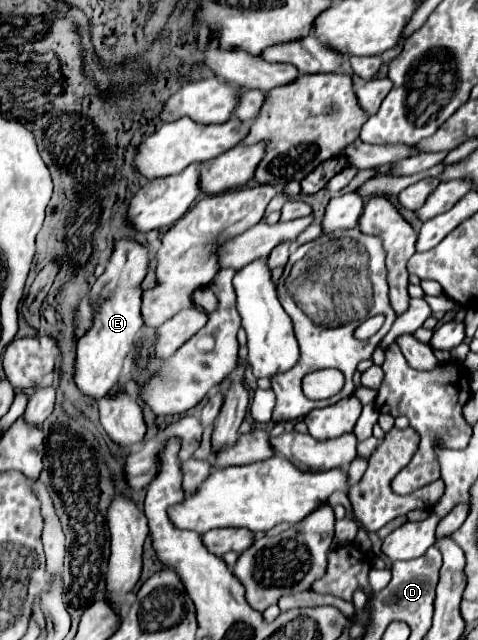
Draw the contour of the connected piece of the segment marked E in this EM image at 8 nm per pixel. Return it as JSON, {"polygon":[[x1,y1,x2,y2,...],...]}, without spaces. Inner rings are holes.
{"polygon":[[118,239,112,259,104,271,102,277,94,283,90,291,90,303,94,307,92,325,86,331,86,335,80,337,78,353,76,353,76,385,78,389,92,397,100,399,104,397,118,381,118,375,122,373,124,359,132,351,138,331,142,327,140,317,140,297,142,297,142,281,148,273,148,251,128,239]]}

